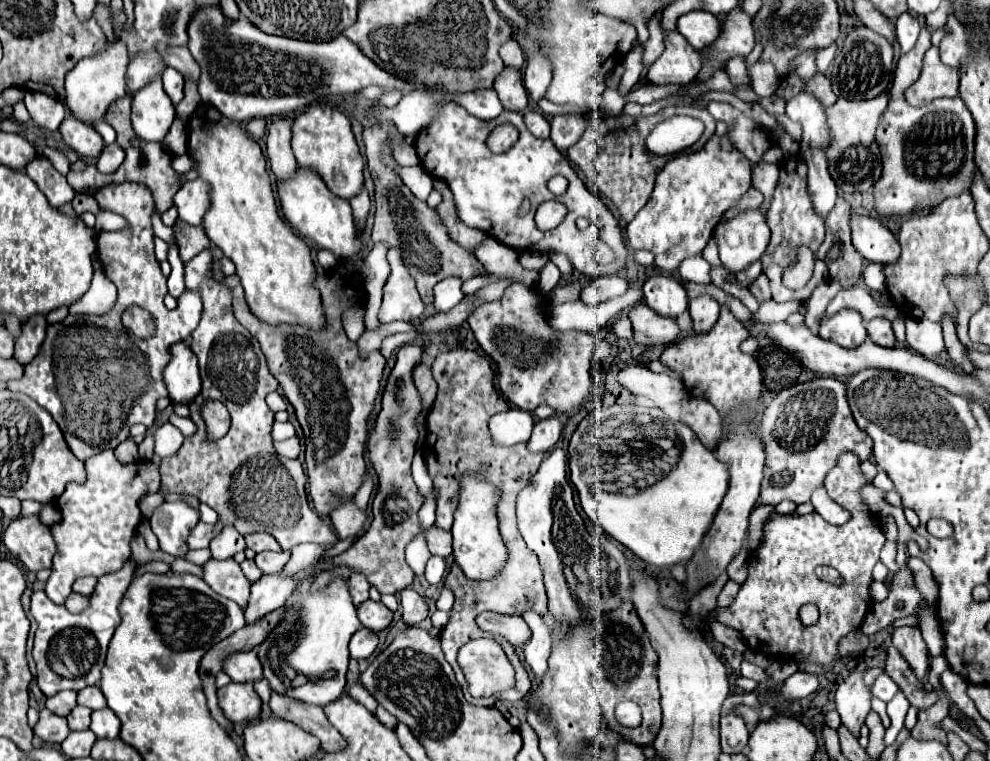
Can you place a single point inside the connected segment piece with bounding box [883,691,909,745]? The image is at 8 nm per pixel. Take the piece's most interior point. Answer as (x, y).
(898, 707)

